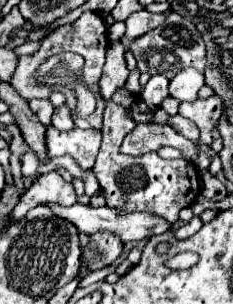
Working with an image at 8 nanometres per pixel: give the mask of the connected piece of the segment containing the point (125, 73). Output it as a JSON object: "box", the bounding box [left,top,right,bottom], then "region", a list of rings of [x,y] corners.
{"box":[99,41,129,101],"region":[[[111,41],[109,43],[109,51],[107,51],[107,61],[103,65],[103,77],[99,80],[101,94],[106,101],[110,101],[111,95],[118,88],[125,85],[129,77],[129,69],[127,63],[123,59],[125,47],[121,41]]]}

